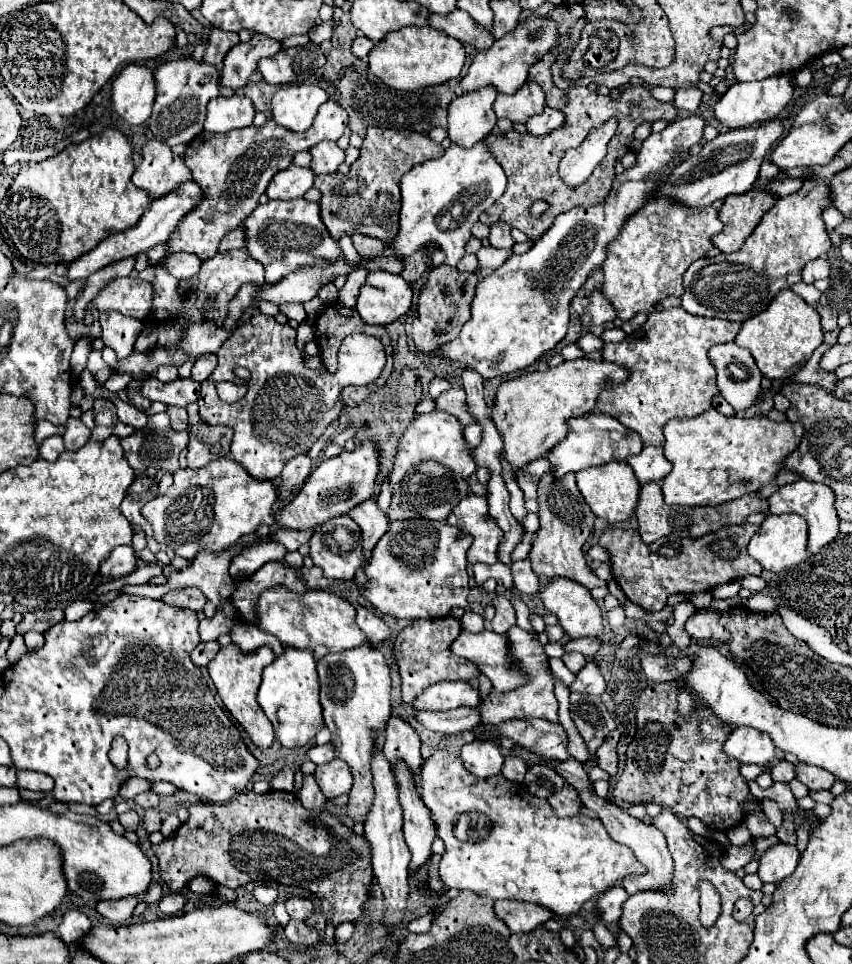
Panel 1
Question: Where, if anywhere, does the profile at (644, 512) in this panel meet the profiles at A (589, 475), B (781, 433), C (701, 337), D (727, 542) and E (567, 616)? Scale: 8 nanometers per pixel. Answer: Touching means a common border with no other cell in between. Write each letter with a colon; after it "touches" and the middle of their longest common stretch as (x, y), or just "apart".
A: touches (638, 499)
B: touches (724, 502)
C: touches (651, 481)
D: touches (687, 534)
E: apart

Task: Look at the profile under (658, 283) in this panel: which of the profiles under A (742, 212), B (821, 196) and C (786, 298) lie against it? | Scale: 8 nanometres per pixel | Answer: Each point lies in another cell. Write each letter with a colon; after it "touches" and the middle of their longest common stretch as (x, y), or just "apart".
A: touches (719, 231)
B: touches (686, 270)
C: apart

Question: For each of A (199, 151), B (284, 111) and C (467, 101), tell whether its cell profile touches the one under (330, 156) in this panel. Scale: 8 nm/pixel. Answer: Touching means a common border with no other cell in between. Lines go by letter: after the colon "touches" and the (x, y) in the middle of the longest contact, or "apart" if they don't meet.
A: touches (322, 141)
B: apart
C: apart

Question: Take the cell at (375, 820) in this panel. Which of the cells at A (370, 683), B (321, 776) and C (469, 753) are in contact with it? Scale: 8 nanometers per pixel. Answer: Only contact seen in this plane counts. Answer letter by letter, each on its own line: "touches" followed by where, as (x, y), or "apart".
A: touches (371, 782)
B: apart
C: apart

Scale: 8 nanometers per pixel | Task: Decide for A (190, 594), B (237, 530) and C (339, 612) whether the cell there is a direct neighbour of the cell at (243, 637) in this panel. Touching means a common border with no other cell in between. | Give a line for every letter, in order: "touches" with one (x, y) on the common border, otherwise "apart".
A: apart
B: apart
C: touches (269, 633)

